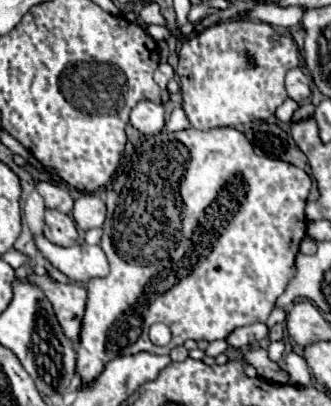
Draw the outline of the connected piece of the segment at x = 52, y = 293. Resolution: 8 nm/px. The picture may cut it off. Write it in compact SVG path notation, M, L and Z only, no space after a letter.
M28 274L26 282L38 286L44 296L50 300L54 314L66 334L66 338L72 344L78 344L80 340L80 330L82 330L82 320L84 320L84 310L86 310L86 290L78 286L68 286L68 284L58 284L56 280L48 276L38 276L38 274Z

